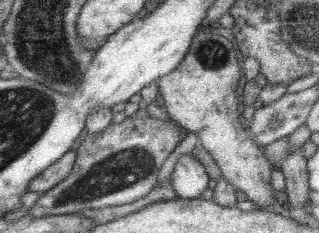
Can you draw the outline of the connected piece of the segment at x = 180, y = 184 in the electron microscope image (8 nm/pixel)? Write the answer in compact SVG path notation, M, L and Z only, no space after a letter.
M191 152L184 154L176 162L171 184L176 192L176 197L200 198L202 193L208 189L208 183L210 183L210 175L208 175L206 167Z

